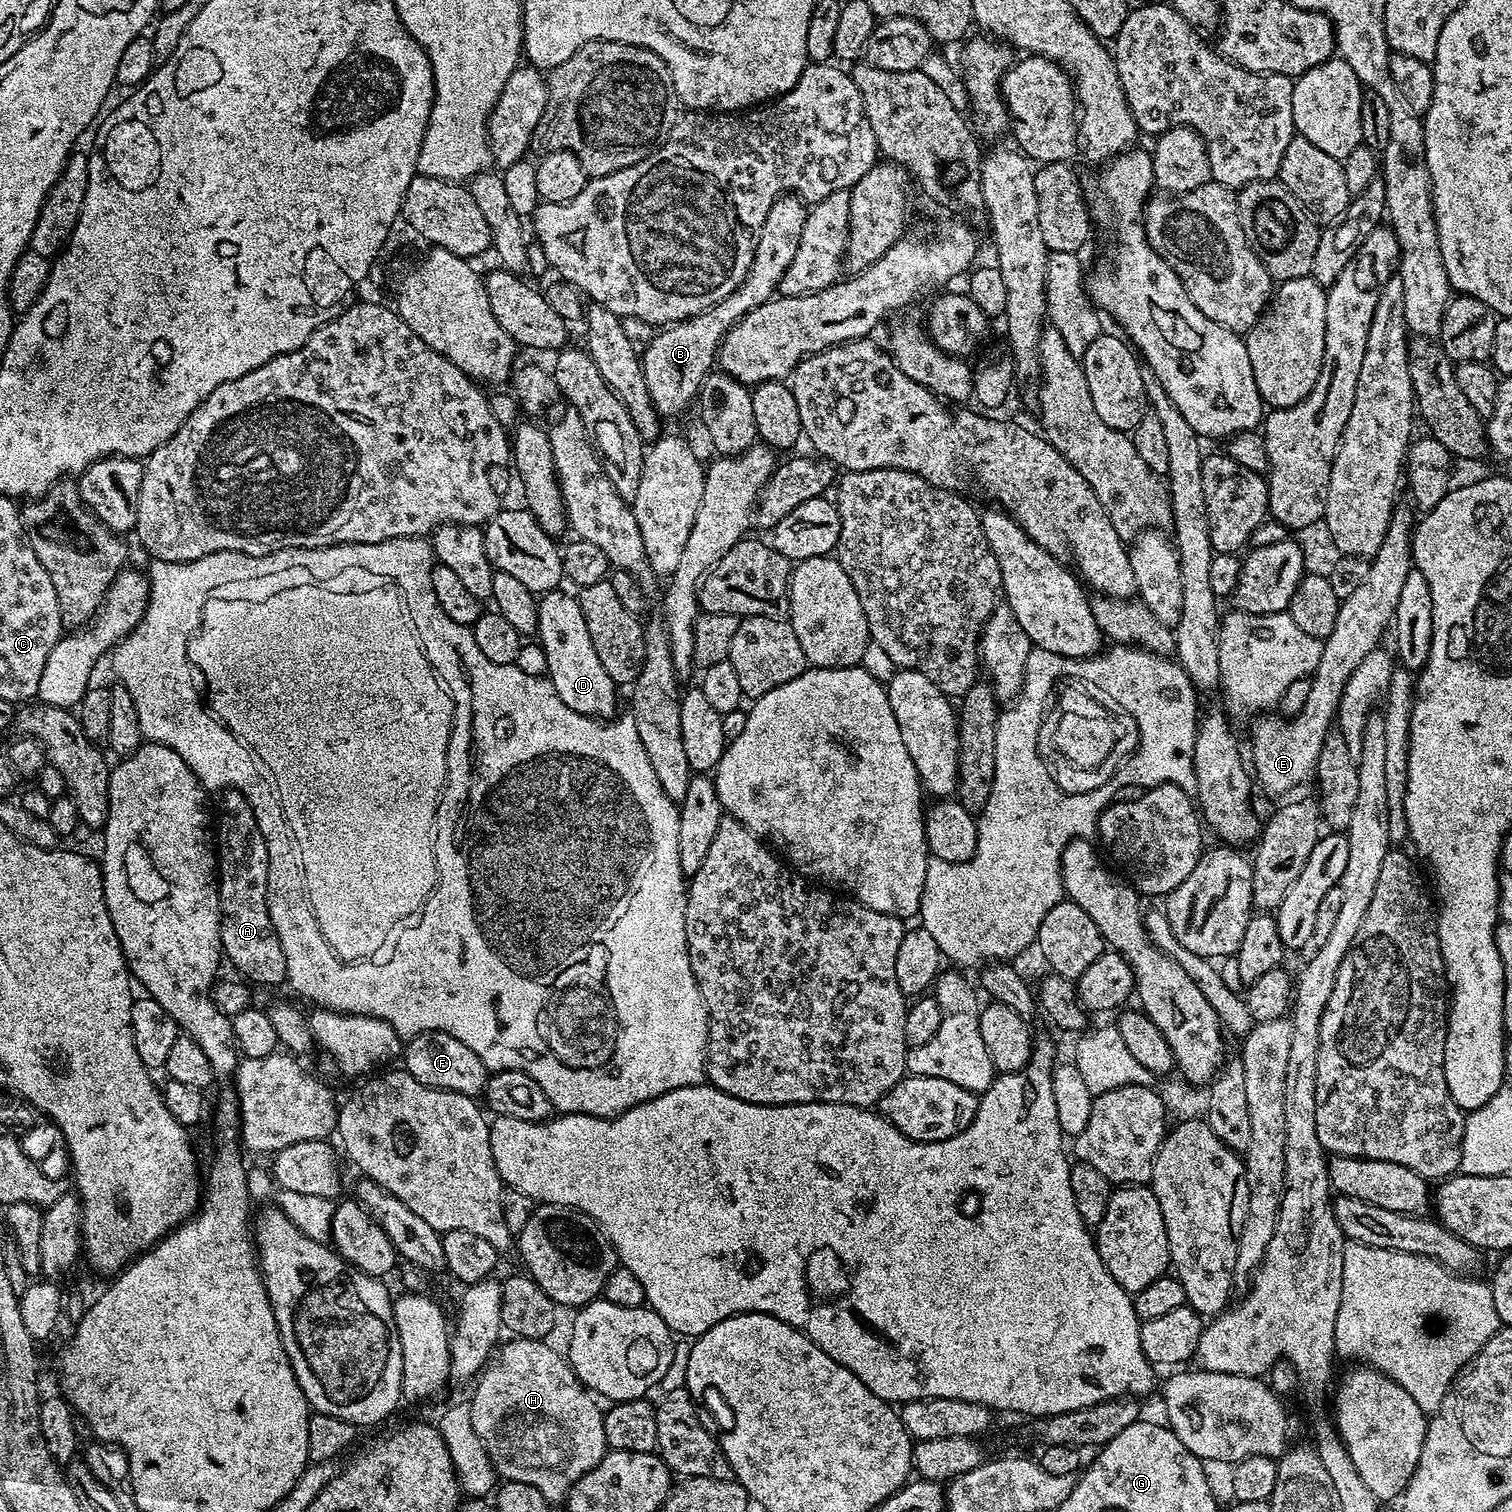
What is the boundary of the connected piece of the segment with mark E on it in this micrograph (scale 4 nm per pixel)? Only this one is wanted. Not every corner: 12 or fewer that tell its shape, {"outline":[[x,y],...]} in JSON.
{"outline":[[1400,508],[1361,589],[1340,601],[1310,696],[1252,724],[1268,796],[1315,781],[1346,682],[1393,623],[1414,571]]}

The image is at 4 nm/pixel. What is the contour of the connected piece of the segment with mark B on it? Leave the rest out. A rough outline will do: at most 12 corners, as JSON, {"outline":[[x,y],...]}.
{"outline":[[776,198],[744,281],[642,348],[661,418],[697,399],[720,341],[777,295],[809,205]]}

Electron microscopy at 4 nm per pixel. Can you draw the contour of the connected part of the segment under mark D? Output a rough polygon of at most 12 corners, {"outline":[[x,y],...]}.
{"outline":[[575,595],[539,597],[546,676],[570,710],[612,718],[606,674]]}

